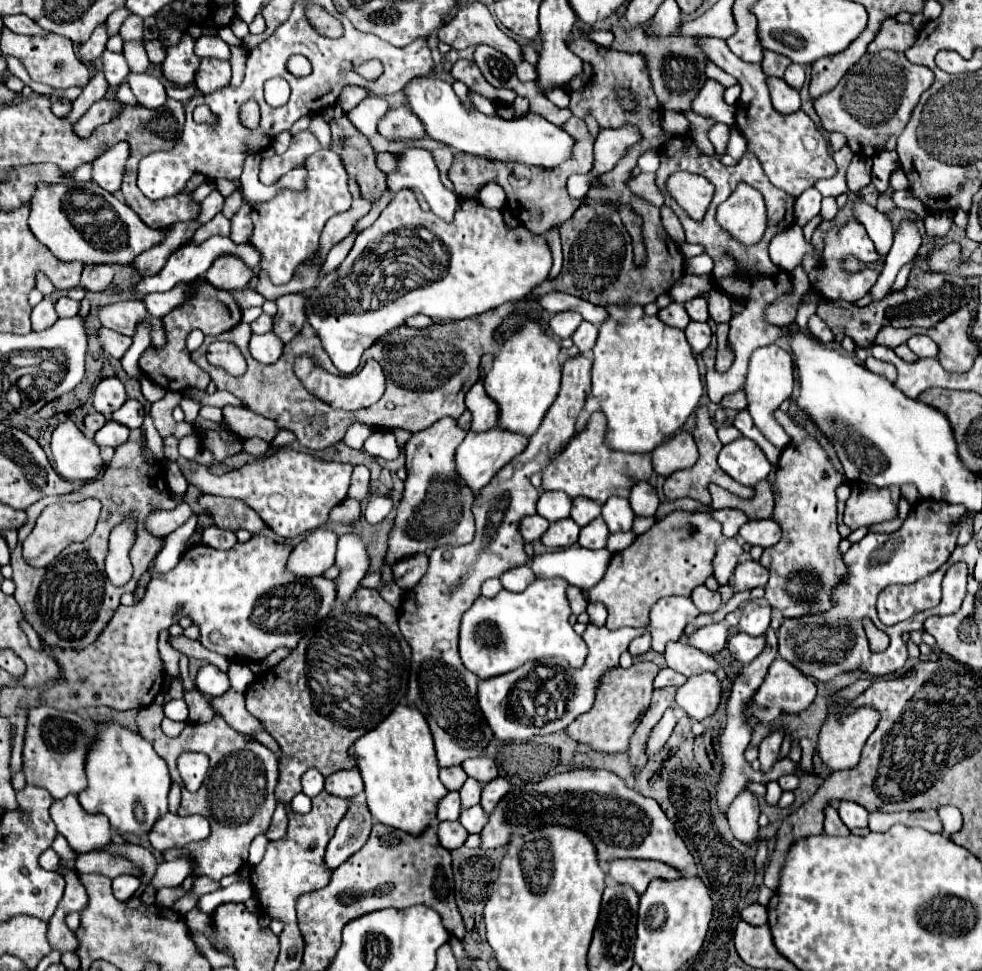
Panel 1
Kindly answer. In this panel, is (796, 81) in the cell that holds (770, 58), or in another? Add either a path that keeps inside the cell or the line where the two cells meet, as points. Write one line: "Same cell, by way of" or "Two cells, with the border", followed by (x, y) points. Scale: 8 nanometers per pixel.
Two cells, with the border (783, 78), (783, 75), (785, 74), (787, 67), (791, 65), (792, 62)

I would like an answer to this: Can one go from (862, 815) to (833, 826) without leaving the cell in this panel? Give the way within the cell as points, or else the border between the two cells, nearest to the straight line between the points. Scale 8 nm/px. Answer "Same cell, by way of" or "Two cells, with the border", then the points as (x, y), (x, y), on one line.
Two cells, with the border (837, 805), (839, 815), (841, 816), (843, 823), (845, 823), (845, 825), (847, 825), (847, 827), (851, 830)

